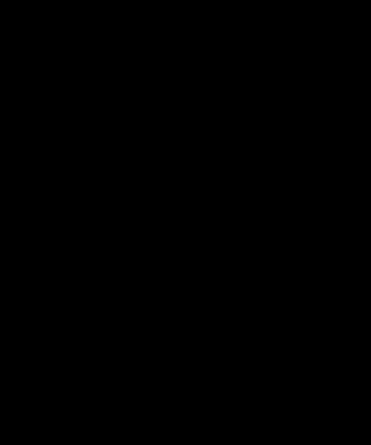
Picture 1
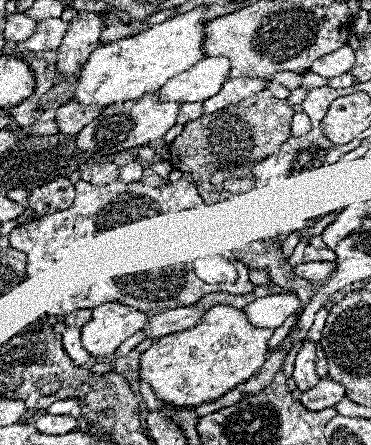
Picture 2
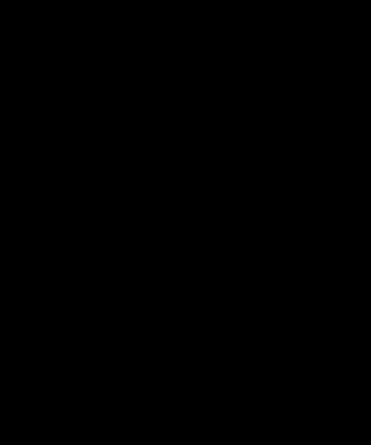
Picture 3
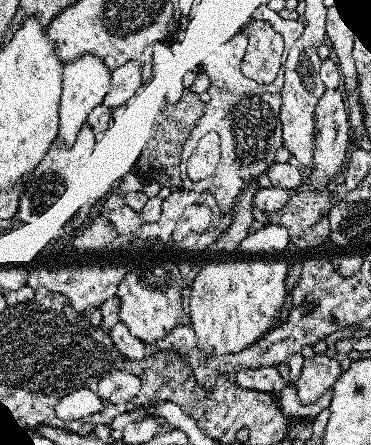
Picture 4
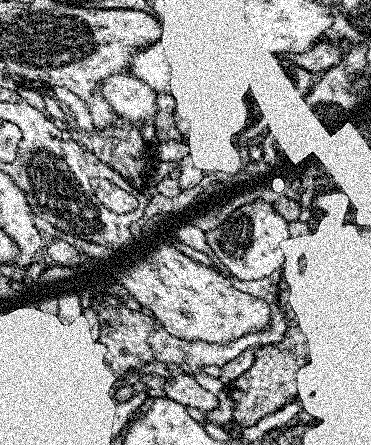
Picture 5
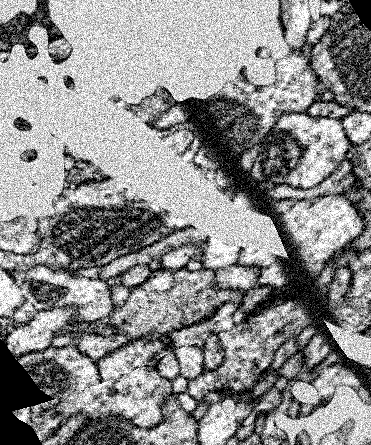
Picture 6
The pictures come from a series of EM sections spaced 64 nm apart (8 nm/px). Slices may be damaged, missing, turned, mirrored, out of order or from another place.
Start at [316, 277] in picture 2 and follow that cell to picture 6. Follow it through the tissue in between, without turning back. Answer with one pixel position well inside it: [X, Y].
[175, 260]

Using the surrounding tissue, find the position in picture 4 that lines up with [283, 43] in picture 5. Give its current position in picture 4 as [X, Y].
[10, 180]

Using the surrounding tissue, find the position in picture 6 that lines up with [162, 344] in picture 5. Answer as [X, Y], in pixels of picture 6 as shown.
[289, 317]

